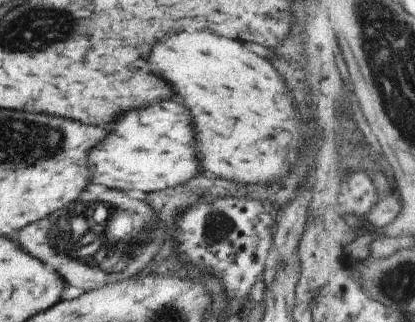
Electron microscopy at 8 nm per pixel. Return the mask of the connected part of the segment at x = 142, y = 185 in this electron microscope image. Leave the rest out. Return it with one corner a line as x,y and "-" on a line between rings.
163,101
143,111
125,111
106,128
107,137
87,155
95,175
93,184
124,192
136,189
151,193
185,185
203,171
197,157
191,115
183,103

